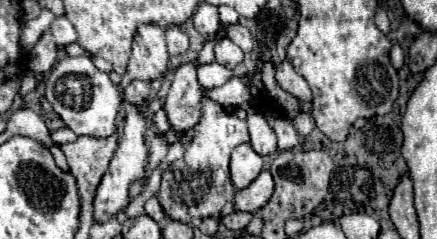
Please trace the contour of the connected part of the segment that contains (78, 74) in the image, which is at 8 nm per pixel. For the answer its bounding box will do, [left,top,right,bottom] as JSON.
[46,54,124,138]

